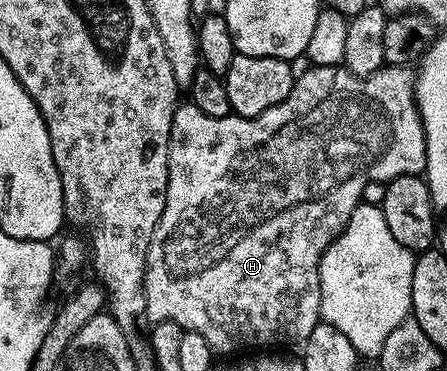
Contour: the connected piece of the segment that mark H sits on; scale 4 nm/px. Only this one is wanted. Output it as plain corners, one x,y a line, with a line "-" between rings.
310,65
307,66
303,75
299,75
295,78
292,93
288,93
288,97
284,101
280,101
280,105
276,105
272,109
268,109
264,113
260,113
256,117
247,120
233,113
224,117
210,117
207,113
202,112
194,102
179,102
178,106
174,109
170,140
168,141
168,185
166,186
164,213
160,213
160,221
156,225
156,233
152,233
152,241
148,245
146,276
144,277
144,293
146,294
145,318
147,320
150,318
149,322
151,324
172,321
173,323
181,325
185,330
200,333
200,337
204,337
204,341
208,341
208,345
215,353
222,353
222,351
238,351
241,347
254,347
250,349
282,349
278,347
286,347
289,343
297,343
297,345
304,344
307,337
312,333
313,327
318,324
322,314
322,310
320,309
320,273
318,272
318,266
322,260
322,255
328,249
328,245
332,245
332,241
348,225
352,213
358,208
358,204
362,202
364,187
368,185
369,182
387,184
391,179
395,179
401,175
422,175
426,170
426,138
424,137
422,118
418,112
418,103
414,100
415,78
415,72
411,70
409,66
392,67
383,65
376,73
365,76
353,75
344,65
336,67
316,67

